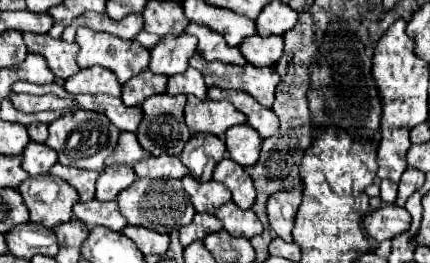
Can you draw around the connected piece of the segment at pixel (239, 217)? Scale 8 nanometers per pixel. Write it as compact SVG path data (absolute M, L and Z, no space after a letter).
M233 201L225 203L223 207L219 207L215 211L215 217L223 223L223 229L229 235L235 235L235 237L251 239L255 235L261 235L261 231L263 231L263 225L257 219L257 215L251 209L241 211Z

